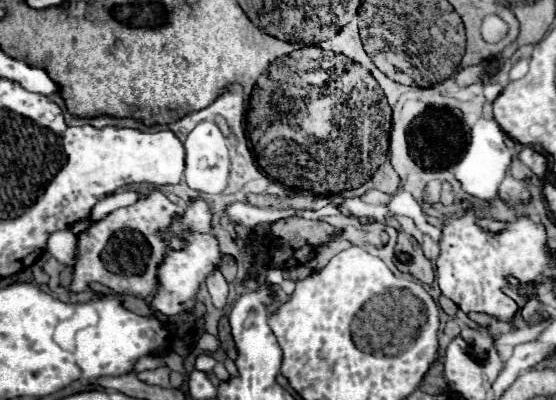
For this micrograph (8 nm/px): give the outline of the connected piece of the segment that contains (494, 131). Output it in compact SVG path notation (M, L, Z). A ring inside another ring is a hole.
M480 118L470 132L470 144L466 154L462 156L462 160L453 166L453 172L456 172L456 179L459 181L461 189L478 198L478 200L492 200L498 192L500 182L506 176L506 170L512 162L512 150L506 146L506 134L500 130L500 126L496 124L496 120L486 120ZM496 150L498 150L498 162L496 162ZM496 164L496 180L488 180L488 168Z

